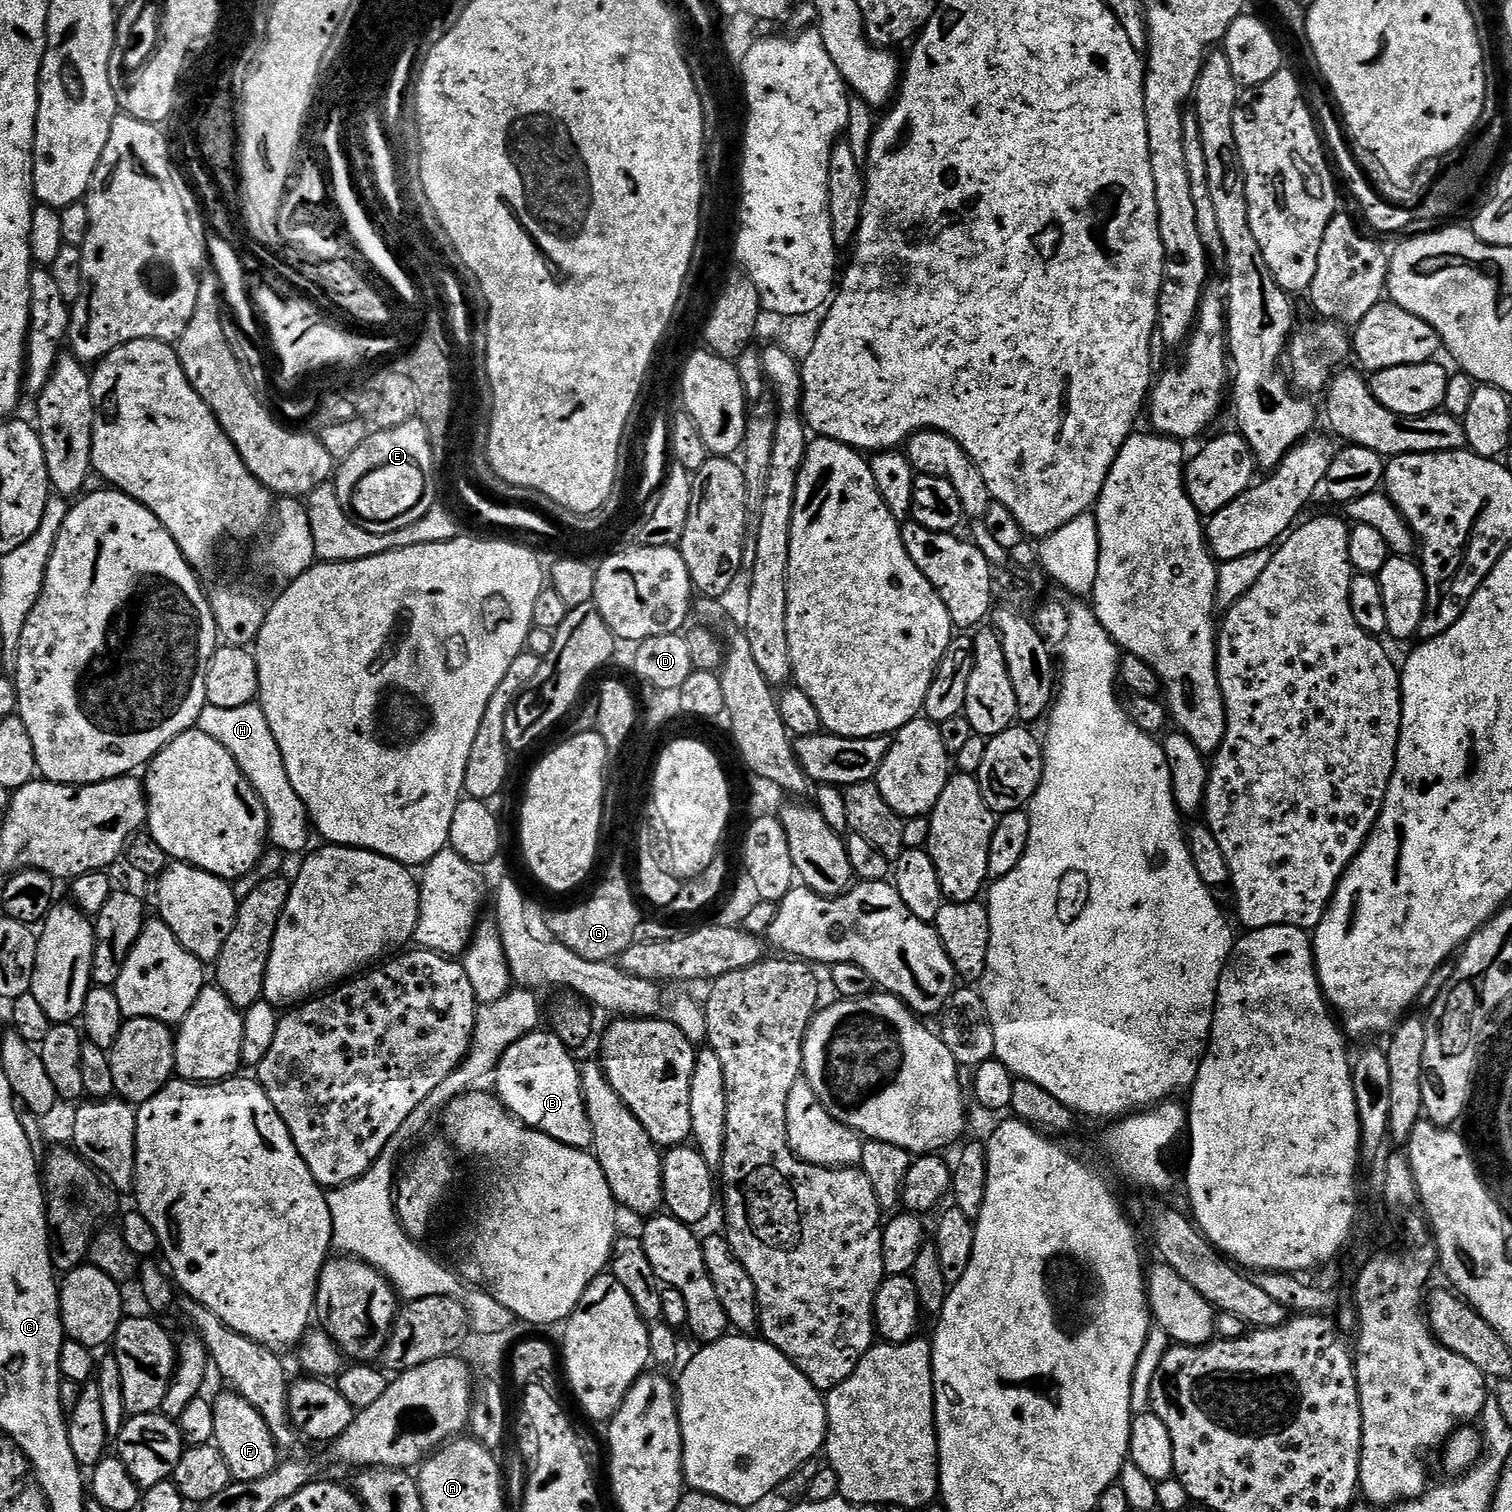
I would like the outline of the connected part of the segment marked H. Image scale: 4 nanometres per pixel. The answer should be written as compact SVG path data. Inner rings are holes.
M253 702L246 706L227 709L207 704L199 716L197 729L210 734L230 751L231 756L238 762L239 769L262 798L267 810L271 845L284 852L302 851L308 842L308 832L310 833L308 812L305 810L305 804L298 798L297 791L290 785L281 751L278 750L278 744L270 733L269 722L266 721L260 706Z

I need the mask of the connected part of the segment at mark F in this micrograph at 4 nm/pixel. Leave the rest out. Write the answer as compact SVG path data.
M224 1390L220 1397L212 1400L214 1410L214 1441L216 1449L226 1458L226 1466L230 1466L233 1481L250 1482L258 1478L266 1478L278 1463L278 1445L272 1436L270 1426L266 1426L266 1418L246 1398L237 1392Z

